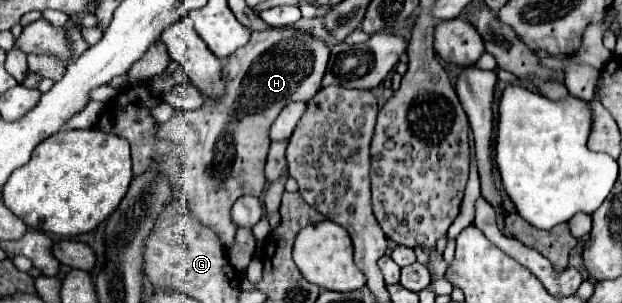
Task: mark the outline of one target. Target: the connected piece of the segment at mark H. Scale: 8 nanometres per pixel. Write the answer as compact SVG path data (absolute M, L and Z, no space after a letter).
M293 26L253 32L251 40L241 46L241 50L235 50L225 66L225 70L229 70L225 102L207 98L203 108L177 112L169 122L157 126L157 138L179 142L187 154L187 170L183 172L181 188L187 196L189 212L197 222L219 236L227 252L237 232L237 224L231 218L233 202L239 196L259 196L263 192L263 168L271 146L271 124L289 102L309 102L319 92L329 50L327 42Z

